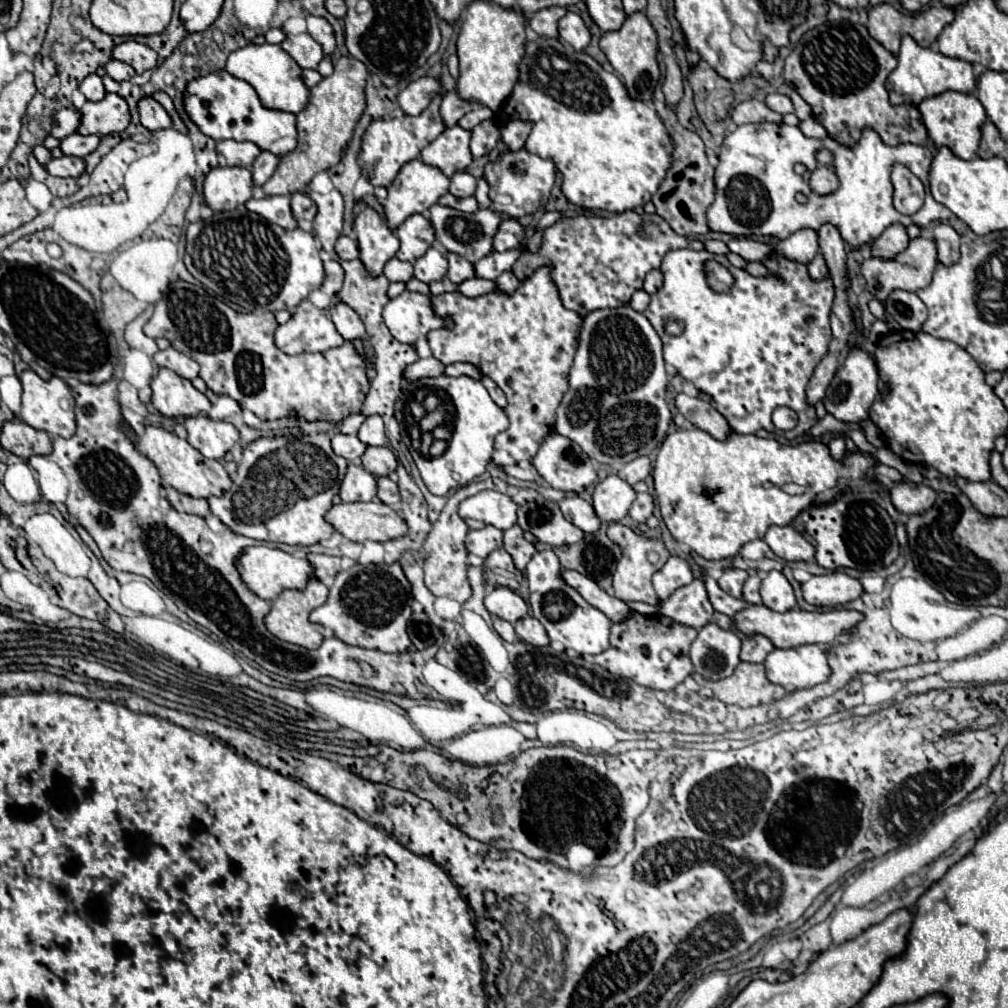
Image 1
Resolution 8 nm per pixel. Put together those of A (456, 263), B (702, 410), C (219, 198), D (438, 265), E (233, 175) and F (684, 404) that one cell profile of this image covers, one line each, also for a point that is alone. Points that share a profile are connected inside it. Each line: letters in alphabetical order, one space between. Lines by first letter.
A
B F
C E
D

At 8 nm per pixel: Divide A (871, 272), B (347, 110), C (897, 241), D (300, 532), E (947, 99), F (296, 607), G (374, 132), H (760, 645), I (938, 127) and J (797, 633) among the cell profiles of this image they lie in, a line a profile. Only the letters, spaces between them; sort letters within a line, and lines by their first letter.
A
B
C
D
E I
F
G
H
J

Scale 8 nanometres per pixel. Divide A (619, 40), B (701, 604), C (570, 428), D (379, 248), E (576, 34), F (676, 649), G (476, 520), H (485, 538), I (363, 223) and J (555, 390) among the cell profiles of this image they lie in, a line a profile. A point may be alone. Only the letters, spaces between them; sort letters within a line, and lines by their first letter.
A
B
C
D I
E
F
G
H
J

